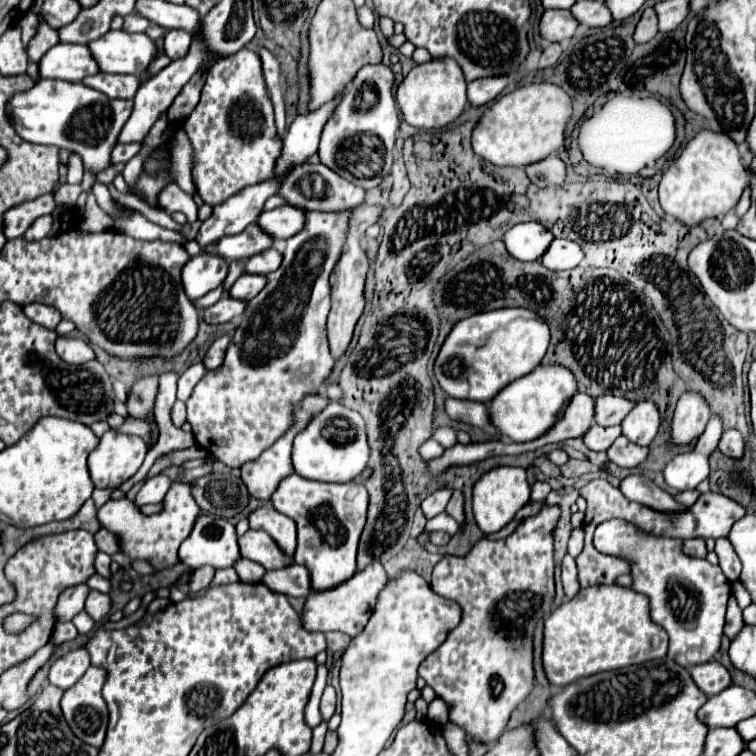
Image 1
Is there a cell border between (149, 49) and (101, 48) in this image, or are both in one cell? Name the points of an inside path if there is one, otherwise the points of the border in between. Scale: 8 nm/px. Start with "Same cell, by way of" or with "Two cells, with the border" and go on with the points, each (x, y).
Same cell, by way of (125, 45)

